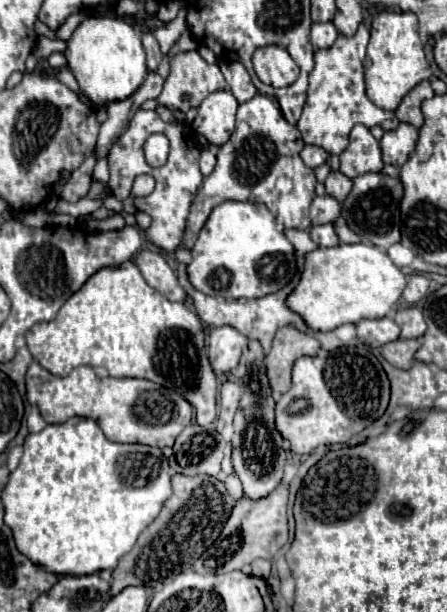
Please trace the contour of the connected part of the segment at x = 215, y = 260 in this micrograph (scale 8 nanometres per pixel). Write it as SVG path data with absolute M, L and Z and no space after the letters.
M224 200L218 204L206 224L202 226L192 250L192 262L188 264L188 280L190 284L214 298L260 298L262 294L270 294L274 290L280 290L284 284L288 284L296 274L296 260L294 260L294 248L286 240L282 232L276 230L274 216L270 210L262 204L254 202L236 202L236 200Z

